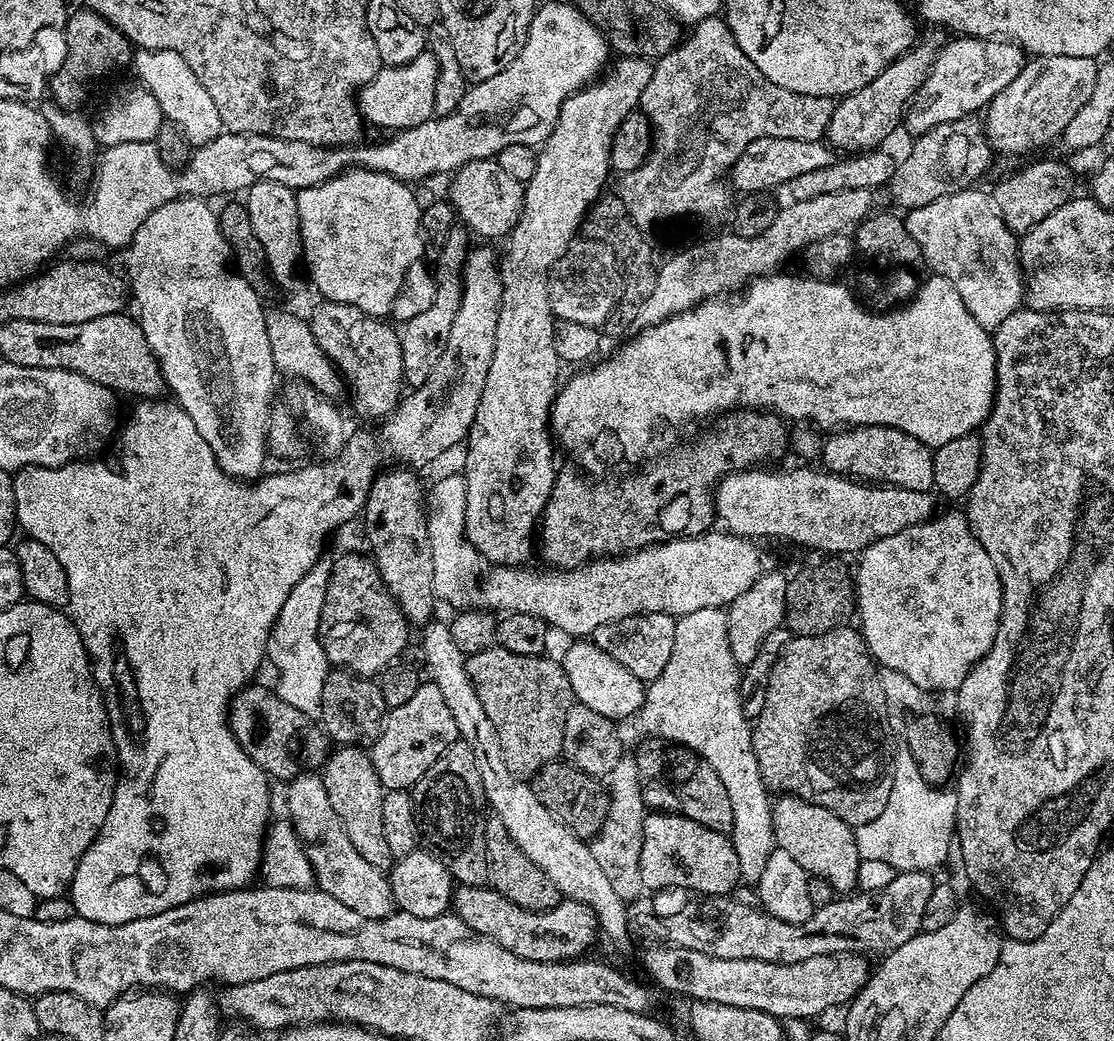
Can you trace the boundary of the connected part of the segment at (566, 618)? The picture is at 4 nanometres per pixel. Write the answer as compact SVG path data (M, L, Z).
M709 530L702 536L686 536L675 540L666 540L662 544L653 544L651 548L639 548L636 552L629 552L619 558L597 558L589 560L587 564L580 568L562 568L559 570L544 570L548 572L531 572L528 566L496 566L491 570L485 571L482 579L478 584L478 596L480 592L479 603L485 609L491 610L496 614L507 614L509 612L517 612L518 614L530 614L534 618L542 618L553 629L556 628L566 635L572 636L568 638L588 638L594 630L598 630L598 626L606 626L615 620L622 618L630 618L631 616L640 616L643 612L657 612L658 614L670 614L677 618L686 614L694 614L694 610L706 610L707 608L723 608L727 609L729 604L734 602L734 598L738 598L738 594L746 594L746 590L750 590L750 586L754 586L754 582L758 582L758 578L766 572L773 571L772 556L768 552L763 552L759 548L759 543L753 542L751 539L742 536L733 536L727 530Z

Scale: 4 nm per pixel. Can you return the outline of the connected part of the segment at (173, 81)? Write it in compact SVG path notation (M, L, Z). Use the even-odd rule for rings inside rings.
M141 47L134 56L134 69L142 84L116 95L92 124L93 139L101 147L125 145L126 142L155 141L164 123L161 107L149 90L152 88L201 88L202 82L190 70L186 58L174 50L146 50Z

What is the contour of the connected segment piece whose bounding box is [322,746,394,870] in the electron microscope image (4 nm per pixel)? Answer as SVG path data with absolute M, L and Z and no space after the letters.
M337 747L324 762L322 779L326 786L326 794L330 794L330 806L334 806L334 814L338 814L346 830L346 838L350 838L354 850L358 850L358 854L362 854L362 858L366 858L370 866L381 870L391 869L394 857L390 854L390 846L386 846L386 834L382 830L382 798L386 789L374 770L371 755L363 748Z

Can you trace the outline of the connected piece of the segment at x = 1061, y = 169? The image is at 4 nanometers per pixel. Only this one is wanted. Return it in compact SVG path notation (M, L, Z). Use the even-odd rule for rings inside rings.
M1036 160L1033 164L1026 168L1020 169L1013 176L1008 176L994 191L994 199L996 209L1002 214L1002 218L1006 222L1009 230L1017 234L1023 234L1031 230L1034 226L1038 226L1038 222L1042 222L1042 218L1050 218L1050 214L1054 214L1054 210L1058 210L1058 206L1066 206L1068 200L1073 199L1076 188L1076 180L1072 177L1072 172L1060 160Z

